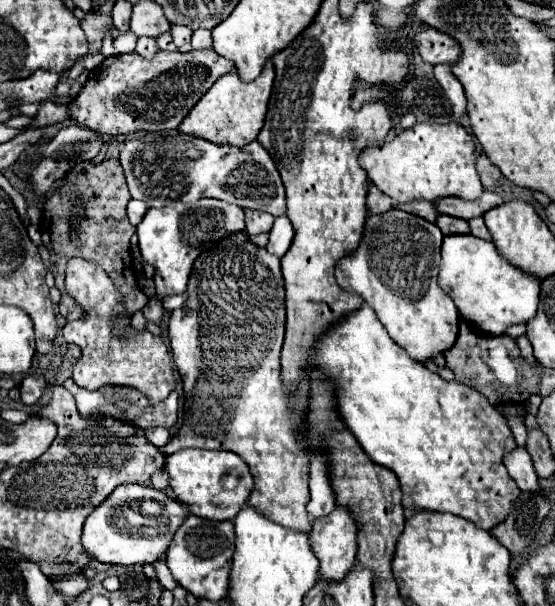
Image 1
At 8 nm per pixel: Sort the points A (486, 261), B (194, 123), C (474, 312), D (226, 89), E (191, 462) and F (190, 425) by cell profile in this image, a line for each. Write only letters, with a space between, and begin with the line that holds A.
A C
B D
E
F

